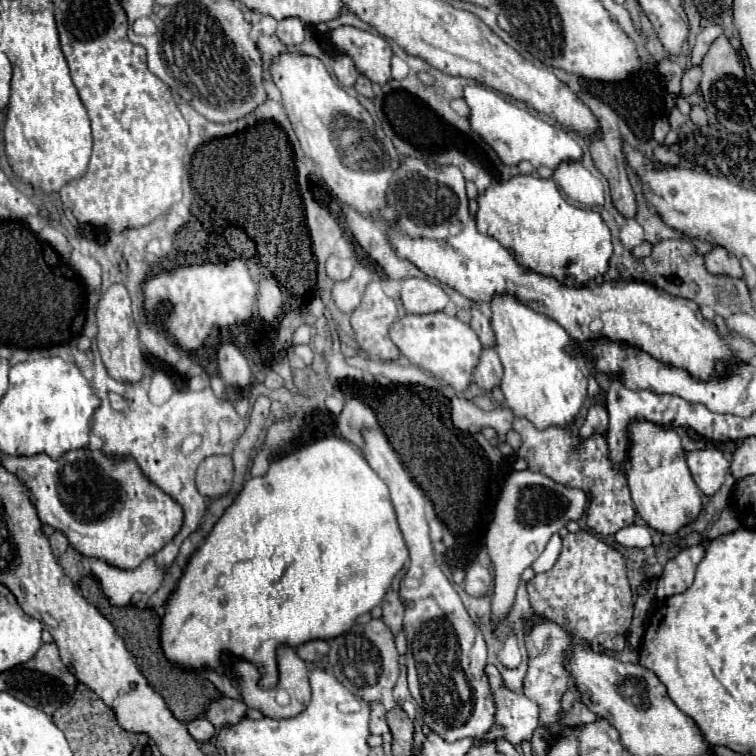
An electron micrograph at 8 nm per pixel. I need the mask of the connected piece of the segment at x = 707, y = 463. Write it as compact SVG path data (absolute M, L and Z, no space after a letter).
M700 449L688 453L690 473L706 497L712 497L724 483L730 463L718 449Z

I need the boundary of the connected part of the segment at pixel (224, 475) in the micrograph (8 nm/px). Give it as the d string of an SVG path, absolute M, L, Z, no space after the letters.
M212 455L200 463L196 487L204 497L222 497L232 487L232 475L232 459L228 455Z

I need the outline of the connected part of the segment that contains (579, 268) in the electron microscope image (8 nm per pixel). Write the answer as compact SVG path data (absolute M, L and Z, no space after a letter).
M516 175L504 183L494 181L476 201L478 231L502 243L524 269L552 277L566 287L584 287L608 271L612 241L602 215L570 205L552 179Z

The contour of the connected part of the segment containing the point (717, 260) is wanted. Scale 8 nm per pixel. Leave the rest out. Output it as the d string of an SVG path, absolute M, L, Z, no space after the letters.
M714 247L708 255L706 255L706 269L710 273L716 275L730 275L730 277L744 277L742 265L738 261L738 257L734 257L730 251L726 251L724 247Z

